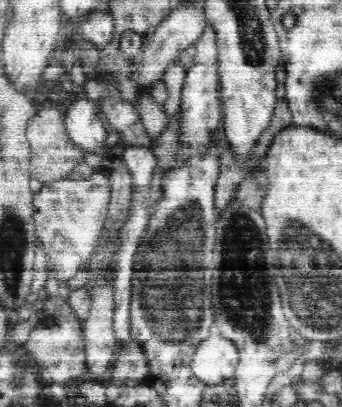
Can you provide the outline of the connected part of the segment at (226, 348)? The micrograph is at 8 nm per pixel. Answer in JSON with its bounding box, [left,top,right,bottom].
[192,331,240,384]

